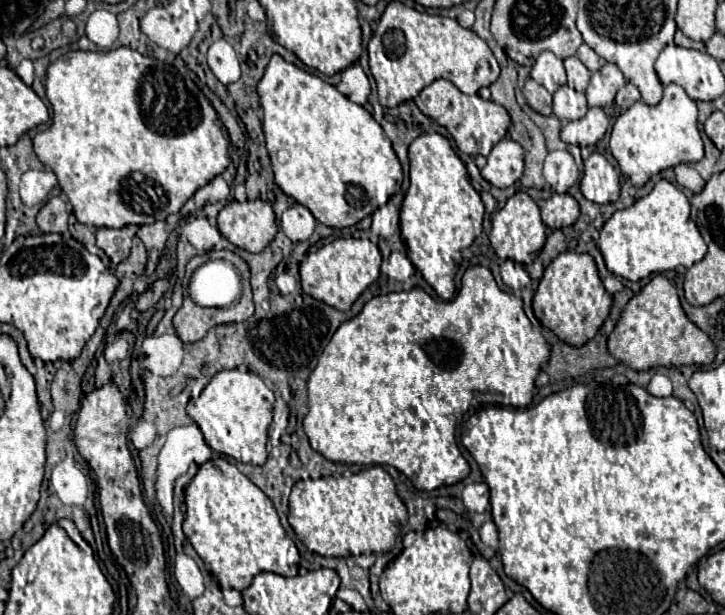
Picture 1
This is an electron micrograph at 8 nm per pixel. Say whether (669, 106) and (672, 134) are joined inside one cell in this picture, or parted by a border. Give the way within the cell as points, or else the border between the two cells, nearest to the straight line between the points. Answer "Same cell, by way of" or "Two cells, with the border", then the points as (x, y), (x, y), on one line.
Same cell, by way of (668, 120)

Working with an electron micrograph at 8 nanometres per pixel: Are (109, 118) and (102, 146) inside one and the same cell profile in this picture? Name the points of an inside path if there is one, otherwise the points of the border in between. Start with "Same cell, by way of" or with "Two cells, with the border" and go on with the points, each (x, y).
Same cell, by way of (103, 132)

